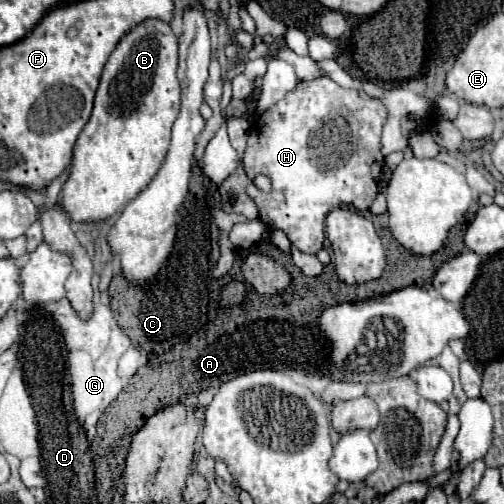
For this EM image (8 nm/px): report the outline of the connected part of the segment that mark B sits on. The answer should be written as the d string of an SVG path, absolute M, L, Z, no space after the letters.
M151 19L141 23L137 29L129 31L111 53L101 83L95 95L95 105L91 119L79 133L71 163L69 177L59 193L59 207L75 223L97 223L105 221L115 211L121 211L139 191L157 175L171 141L171 127L179 115L181 105L181 87L177 81L177 39L171 27L163 21Z

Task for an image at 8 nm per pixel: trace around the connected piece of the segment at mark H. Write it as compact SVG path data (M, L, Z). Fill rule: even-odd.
M329 77L313 81L301 81L283 101L263 113L247 139L247 151L243 157L249 179L255 175L267 175L271 179L271 191L261 191L249 183L247 195L255 201L261 213L261 221L271 229L281 229L287 239L303 253L315 255L323 247L325 217L339 205L351 205L355 209L369 209L379 193L379 167L383 165L381 153L381 129L387 121L387 107L377 99L363 99L357 91L345 89Z

